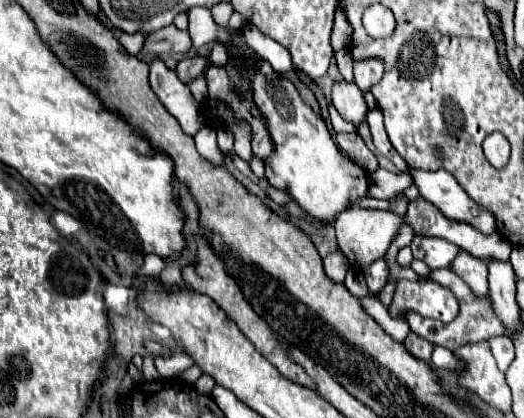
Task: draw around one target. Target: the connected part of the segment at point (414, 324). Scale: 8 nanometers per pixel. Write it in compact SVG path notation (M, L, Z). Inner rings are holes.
M439 269L433 271L431 277L427 277L439 285L445 285L447 289L451 289L459 301L459 315L455 321L451 321L449 325L441 323L441 321L433 321L433 319L425 319L421 315L409 313L405 319L409 321L409 327L415 335L431 341L433 345L441 345L447 347L451 351L455 351L457 347L465 345L465 343L473 343L473 341L483 341L483 339L491 339L497 335L505 335L505 325L501 325L501 321L497 321L497 315L493 313L493 307L489 305L489 297L477 297L467 285L465 281L461 281L461 277L457 277L457 273L449 271L449 269Z

